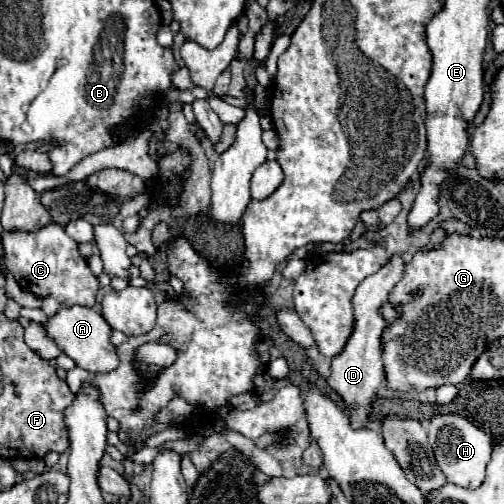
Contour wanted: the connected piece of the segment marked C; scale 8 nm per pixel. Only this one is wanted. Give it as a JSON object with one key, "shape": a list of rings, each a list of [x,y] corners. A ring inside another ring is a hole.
{"shape":[[[49,224],[37,232],[3,232],[3,248],[3,272],[11,272],[23,290],[33,292],[39,298],[53,296],[63,308],[71,308],[75,304],[95,306],[99,282],[89,270],[87,260],[79,254],[77,242],[67,236],[61,226]]]}

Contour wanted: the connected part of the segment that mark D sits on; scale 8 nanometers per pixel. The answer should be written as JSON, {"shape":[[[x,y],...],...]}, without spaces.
{"shape":[[[393,254],[381,270],[377,270],[375,274],[371,274],[369,278],[365,278],[359,284],[359,288],[353,296],[353,308],[355,308],[353,334],[347,340],[343,352],[339,356],[335,356],[331,362],[331,374],[327,378],[327,384],[351,406],[351,408],[347,408],[345,414],[349,416],[349,422],[353,424],[353,428],[367,428],[373,422],[371,408],[377,398],[377,390],[383,382],[381,332],[383,332],[385,320],[381,320],[381,306],[387,302],[387,296],[393,290],[393,286],[401,280],[403,270],[405,270],[403,258],[399,254]]]}

